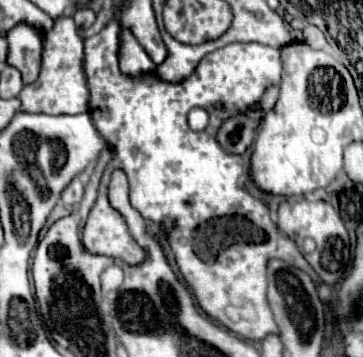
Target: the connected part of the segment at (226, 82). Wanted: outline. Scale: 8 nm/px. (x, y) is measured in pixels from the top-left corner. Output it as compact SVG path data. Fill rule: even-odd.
M109 23L103 31L89 37L85 41L85 73L91 91L89 113L97 131L107 139L107 143L115 149L113 161L107 165L99 199L93 205L89 219L83 227L83 245L91 255L107 255L119 259L119 235L123 217L119 211L107 205L107 187L111 173L115 169L125 171L131 189L131 205L149 221L171 221L171 245L175 249L177 265L189 283L199 307L215 319L219 325L239 333L241 337L249 337L255 341L263 341L263 337L271 333L279 333L271 307L267 303L267 263L271 259L281 259L293 267L301 267L311 279L317 283L319 277L307 265L305 257L299 253L295 241L283 235L277 223L269 217L269 207L257 199L253 199L247 191L237 187L239 175L243 173L243 157L235 157L233 153L223 153L223 147L215 141L215 133L219 125L227 117L245 113L251 105L259 103L265 95L267 87L279 85L281 79L281 49L259 45L259 43L231 43L225 45L199 63L195 73L181 83L165 83L157 75L129 77L119 71L119 23ZM215 103L223 103L225 109L215 109ZM193 107L201 107L209 113L209 125L205 131L195 133L187 125L187 115Z

